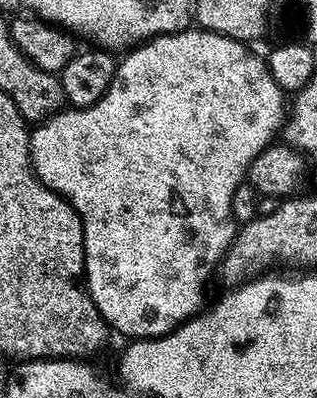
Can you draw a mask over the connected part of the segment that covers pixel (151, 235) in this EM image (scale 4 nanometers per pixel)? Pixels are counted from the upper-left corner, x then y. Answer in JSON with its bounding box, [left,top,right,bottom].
[29,29,287,341]

